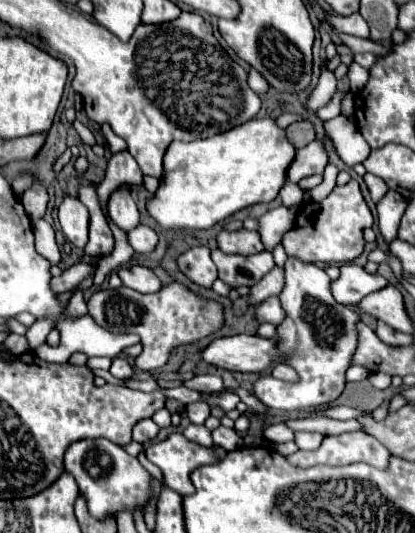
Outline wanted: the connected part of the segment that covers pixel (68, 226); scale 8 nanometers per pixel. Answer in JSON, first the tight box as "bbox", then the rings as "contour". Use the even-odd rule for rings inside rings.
{"bbox":[58,197,90,249],"contour":[[[66,197],[58,209],[58,221],[68,241],[84,249],[88,241],[88,223],[90,223],[86,205],[76,197]]]}

